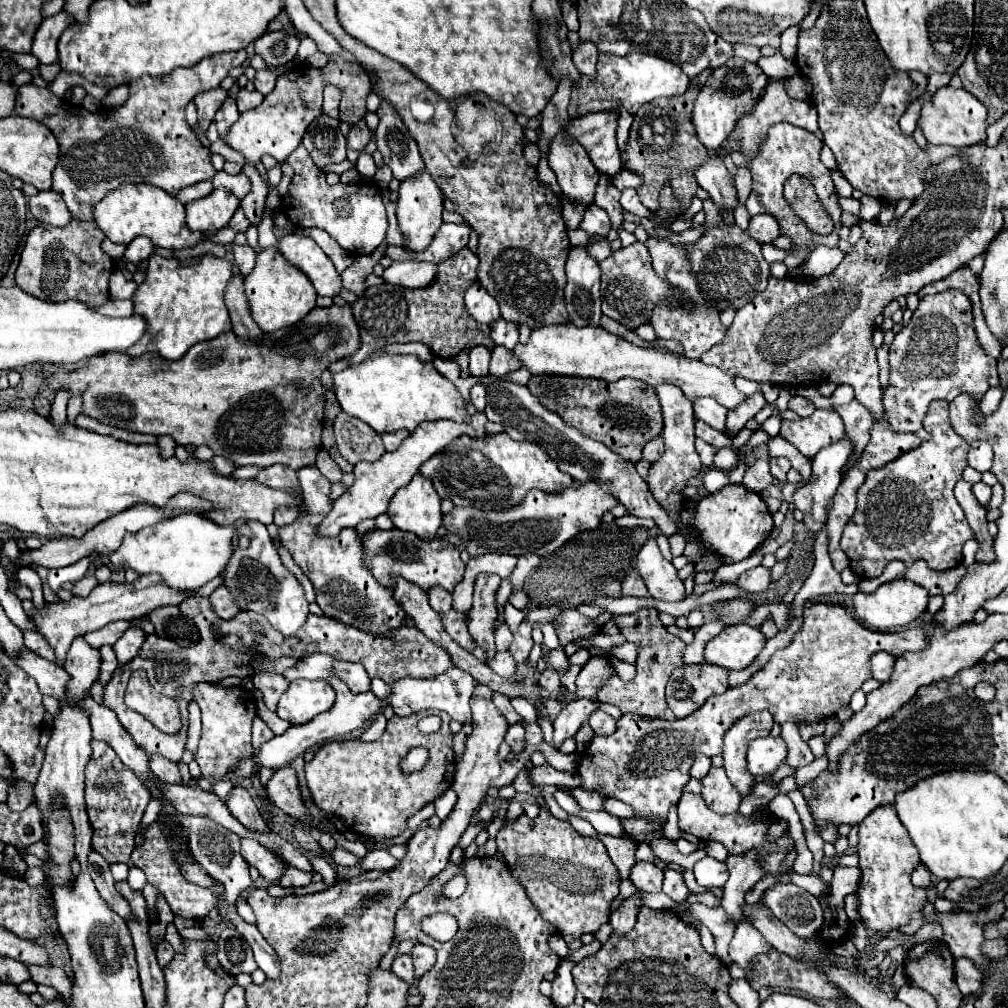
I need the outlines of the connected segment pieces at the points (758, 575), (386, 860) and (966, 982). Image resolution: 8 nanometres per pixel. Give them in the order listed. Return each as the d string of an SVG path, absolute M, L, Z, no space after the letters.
M764 565L748 569L746 573L740 575L740 579L736 583L750 593L762 593L770 585L770 569L766 569Z
M378 849L378 851L368 851L368 855L362 859L362 869L380 869L380 871L388 871L394 869L398 865L398 859L392 857L386 849Z
M956 959L956 985L962 995L972 995L982 985L982 971L970 959Z

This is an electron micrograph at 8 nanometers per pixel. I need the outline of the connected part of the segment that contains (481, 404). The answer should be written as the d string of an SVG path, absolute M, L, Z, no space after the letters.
M480 383L474 385L472 393L470 393L470 401L478 411L484 411L486 409L486 387Z

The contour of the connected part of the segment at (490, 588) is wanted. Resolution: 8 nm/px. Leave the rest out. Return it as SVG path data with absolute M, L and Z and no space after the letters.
M480 575L474 585L474 605L468 613L468 631L478 647L482 647L492 659L496 653L494 647L494 621L496 621L496 605L494 595L500 587L498 575Z

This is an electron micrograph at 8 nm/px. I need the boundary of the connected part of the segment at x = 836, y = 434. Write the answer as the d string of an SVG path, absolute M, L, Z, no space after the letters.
M816 409L810 417L800 421L782 421L780 435L790 441L802 455L812 459L820 447L844 435L844 423L836 411Z

